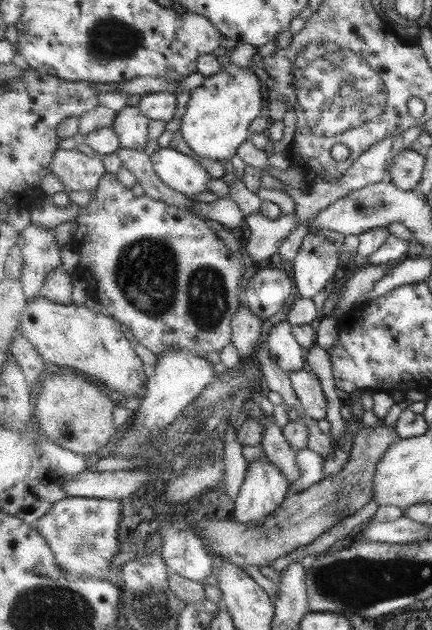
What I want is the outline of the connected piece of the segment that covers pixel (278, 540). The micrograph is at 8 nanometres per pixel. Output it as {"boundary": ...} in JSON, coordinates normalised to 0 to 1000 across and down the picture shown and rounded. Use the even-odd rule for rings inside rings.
{"boundary":[[[884,667],[868,678],[836,675],[817,702],[817,725],[787,752],[750,759],[699,783],[667,784],[657,798],[593,832],[565,833],[563,829],[542,825],[535,819],[523,824],[488,819],[461,830],[449,829],[447,837],[461,848],[458,854],[475,862],[477,873],[486,879],[528,884],[553,900],[574,898],[574,895],[593,900],[623,898],[625,892],[699,867],[722,863],[745,848],[755,848],[769,835],[778,835],[792,822],[829,813],[843,800],[852,800],[861,790],[870,737],[889,727],[903,705],[912,705],[921,694],[914,678],[889,673]]]}

